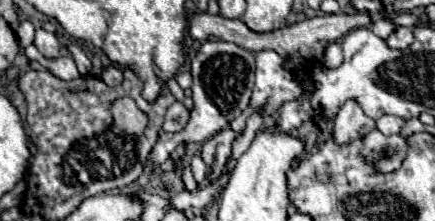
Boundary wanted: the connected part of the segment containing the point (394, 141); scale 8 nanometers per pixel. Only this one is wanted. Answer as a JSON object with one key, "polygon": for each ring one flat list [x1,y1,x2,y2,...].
{"polygon":[[373,129,363,137,361,157,377,171,377,173,393,173,401,169,401,163,407,155,407,137,397,135,383,135,381,131]]}

